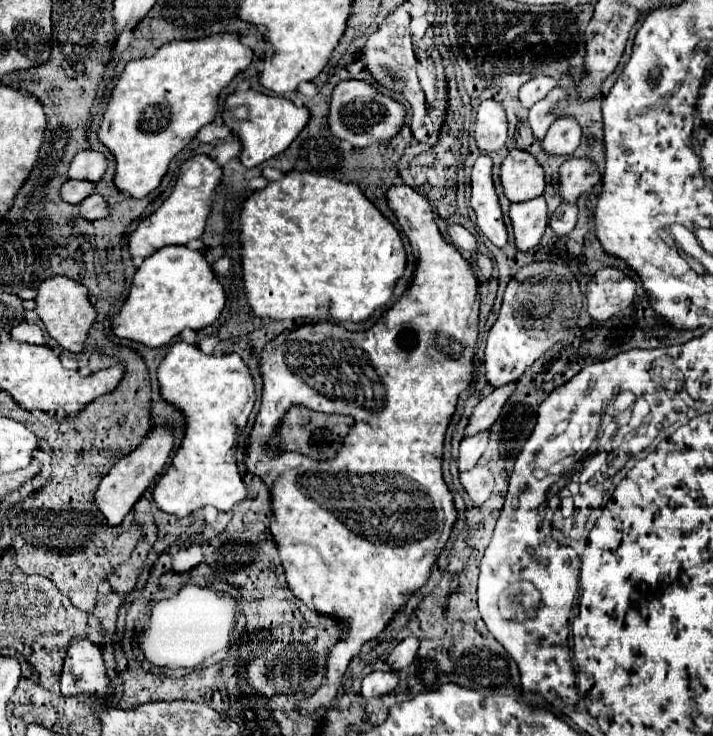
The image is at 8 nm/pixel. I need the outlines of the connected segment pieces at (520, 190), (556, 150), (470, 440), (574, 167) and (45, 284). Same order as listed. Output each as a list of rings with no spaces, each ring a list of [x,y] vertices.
[[[513,148],[501,166],[501,186],[511,202],[537,198],[545,190],[545,172],[533,154]]]
[[[563,116],[553,122],[547,136],[543,138],[543,148],[549,154],[573,154],[581,142],[581,126],[573,116]]]
[[[489,430],[463,438],[463,442],[459,446],[459,470],[461,472],[471,470],[477,464],[477,460],[483,456],[487,444],[489,444]]]
[[[571,156],[559,170],[559,192],[565,202],[575,202],[579,194],[591,190],[601,180],[599,168],[591,158]]]
[[[55,276],[55,278],[47,278],[41,282],[39,290],[37,290],[37,316],[43,320],[47,334],[57,340],[57,344],[61,344],[65,350],[69,352],[81,352],[85,348],[85,340],[89,336],[89,330],[97,318],[97,310],[89,300],[87,294],[87,286],[83,286],[77,280],[71,280],[67,276]]]

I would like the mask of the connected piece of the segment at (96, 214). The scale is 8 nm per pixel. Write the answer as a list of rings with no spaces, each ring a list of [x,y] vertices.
[[[91,194],[91,198],[85,198],[79,208],[79,214],[83,214],[89,220],[105,218],[109,212],[111,212],[111,206],[101,194]]]

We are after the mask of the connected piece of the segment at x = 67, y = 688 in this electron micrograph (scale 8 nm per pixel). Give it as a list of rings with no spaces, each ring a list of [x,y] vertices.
[[[73,640],[63,672],[61,672],[61,694],[63,696],[75,696],[75,694],[91,694],[97,698],[111,696],[115,692],[115,686],[111,684],[107,672],[101,648],[93,644],[91,640]]]

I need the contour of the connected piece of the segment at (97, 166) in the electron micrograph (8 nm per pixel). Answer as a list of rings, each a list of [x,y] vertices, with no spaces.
[[[95,150],[77,152],[77,156],[73,158],[71,168],[69,168],[69,178],[99,182],[107,170],[107,164],[109,162],[103,152],[95,152]]]

